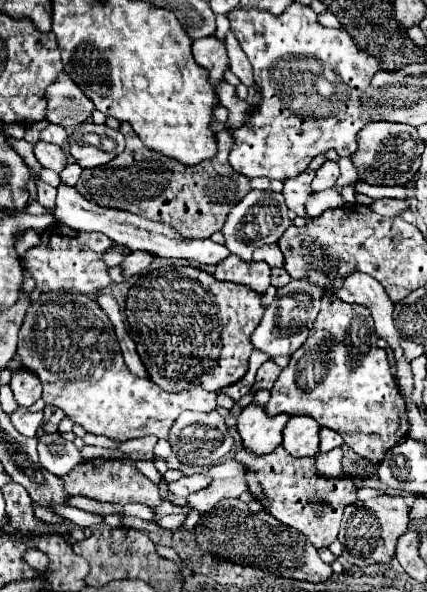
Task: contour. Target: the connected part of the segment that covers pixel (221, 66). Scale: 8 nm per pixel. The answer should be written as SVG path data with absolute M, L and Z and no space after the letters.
M205 37L199 41L193 41L193 57L195 61L205 67L211 75L211 83L217 85L227 69L227 51L225 51L225 43L221 43L217 37Z

